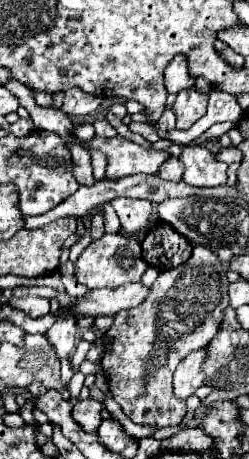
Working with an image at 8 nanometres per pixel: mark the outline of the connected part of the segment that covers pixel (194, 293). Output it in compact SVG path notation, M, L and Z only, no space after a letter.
M194 246L192 256L184 264L158 274L156 282L150 286L144 304L126 312L118 312L114 316L112 328L104 334L102 368L108 374L108 386L114 400L132 422L158 428L178 426L182 422L182 418L186 416L186 404L182 400L176 400L172 394L172 374L176 366L184 360L184 356L204 348L214 338L226 306L228 278L224 270L216 272L216 254L208 246Z

